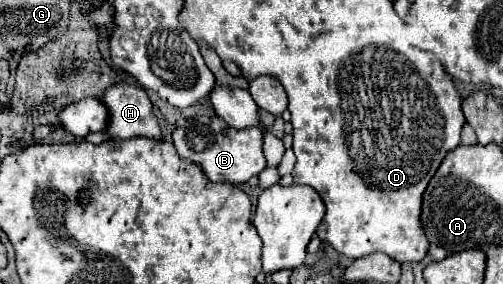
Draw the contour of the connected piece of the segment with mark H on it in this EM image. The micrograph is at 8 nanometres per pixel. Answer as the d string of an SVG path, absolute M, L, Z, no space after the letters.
M119 82L105 90L103 104L109 110L105 134L113 140L125 140L133 136L161 138L159 122L151 110L147 92L137 84Z

